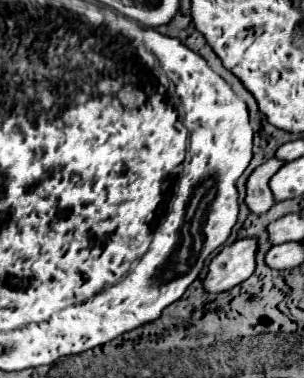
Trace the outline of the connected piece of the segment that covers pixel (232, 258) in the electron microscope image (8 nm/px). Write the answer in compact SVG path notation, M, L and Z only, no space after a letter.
M256 237L236 239L232 245L224 247L208 267L208 275L204 281L206 291L210 293L228 291L230 287L248 279L256 267L256 251L258 251Z

